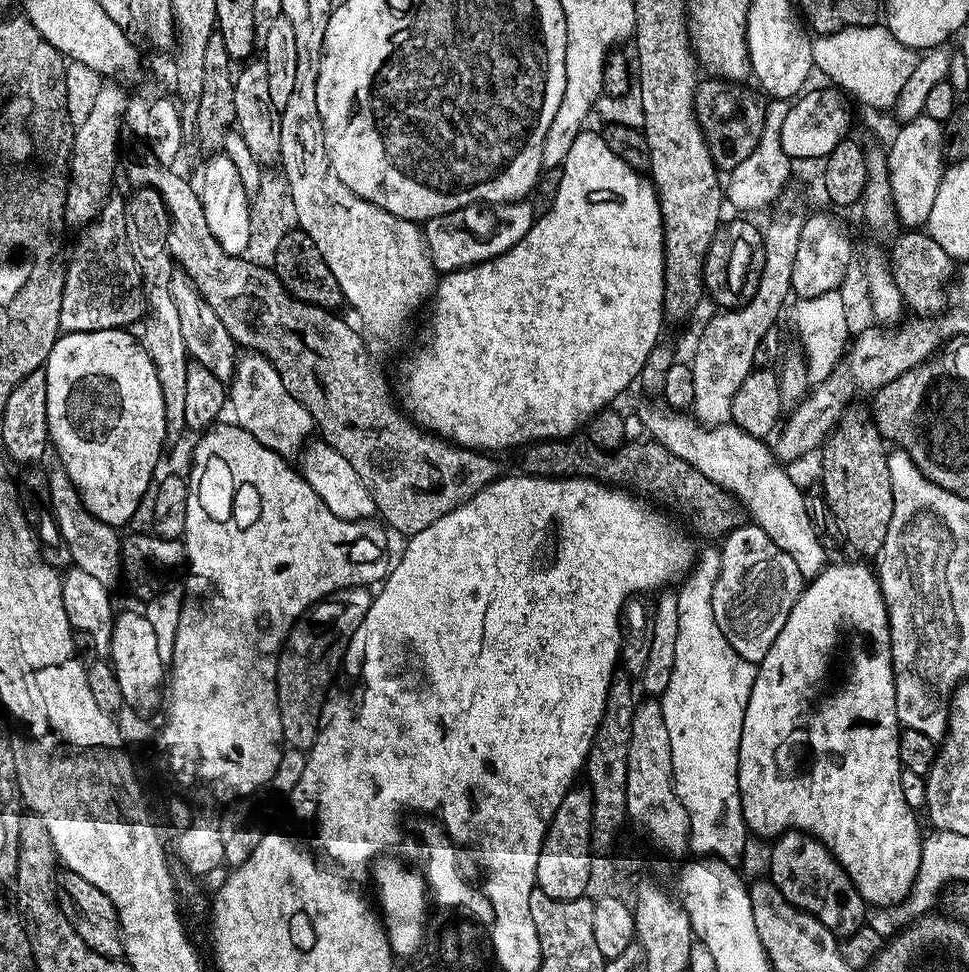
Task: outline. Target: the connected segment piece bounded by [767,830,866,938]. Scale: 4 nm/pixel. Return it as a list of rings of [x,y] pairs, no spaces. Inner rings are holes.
[[[806,832],[784,833],[771,845],[772,857],[768,863],[767,875],[774,886],[795,908],[809,912],[822,926],[826,926],[837,937],[853,936],[858,929],[865,927],[866,902],[850,882],[850,878],[840,869],[840,863],[831,852]]]

